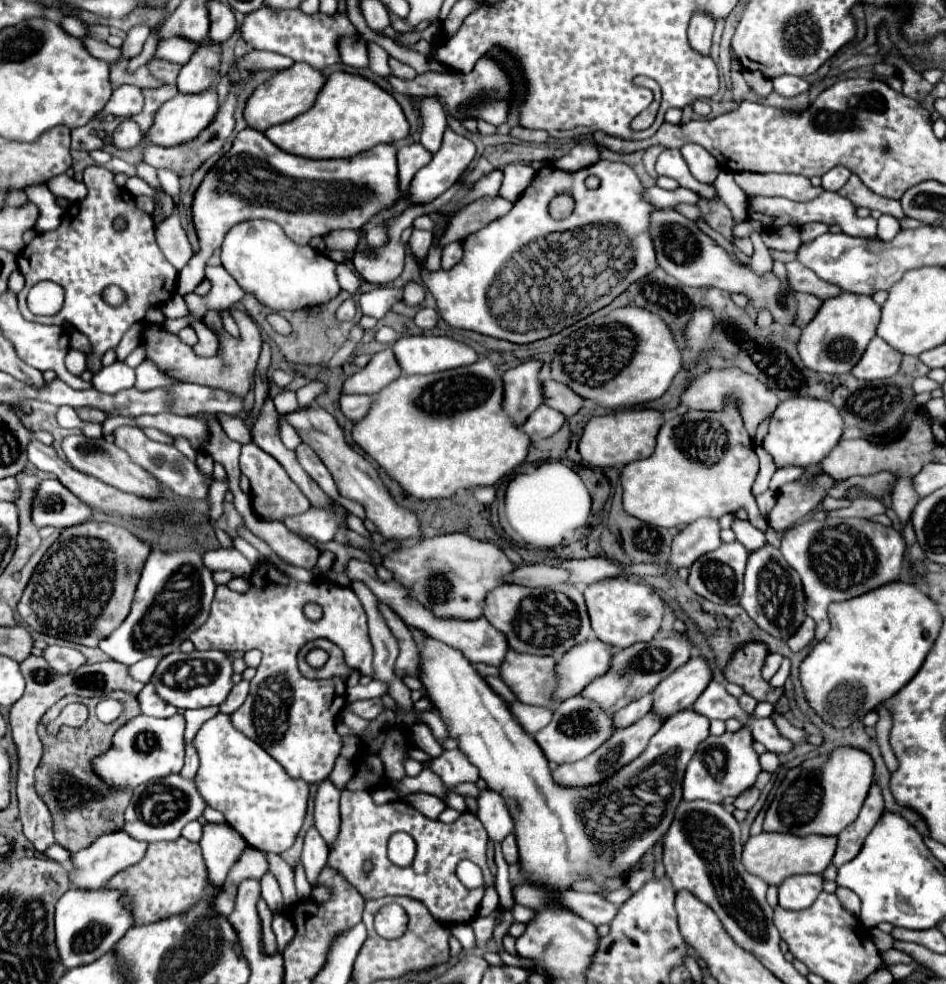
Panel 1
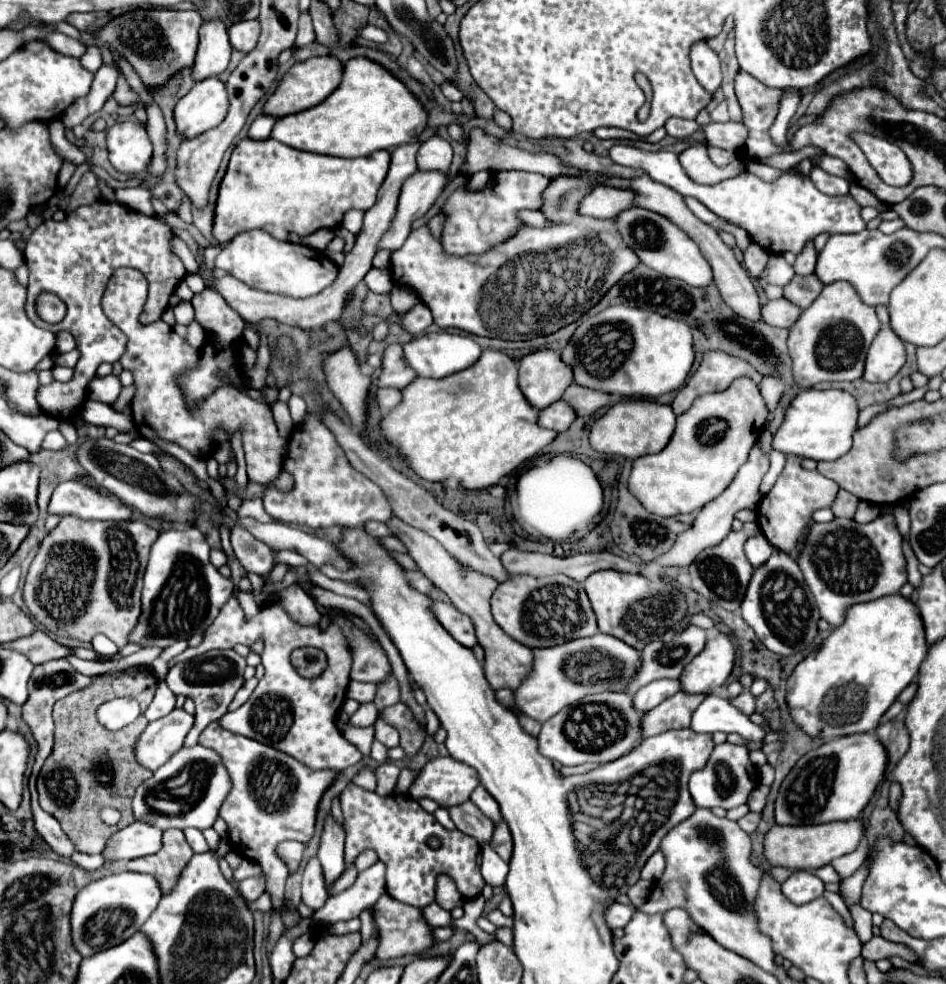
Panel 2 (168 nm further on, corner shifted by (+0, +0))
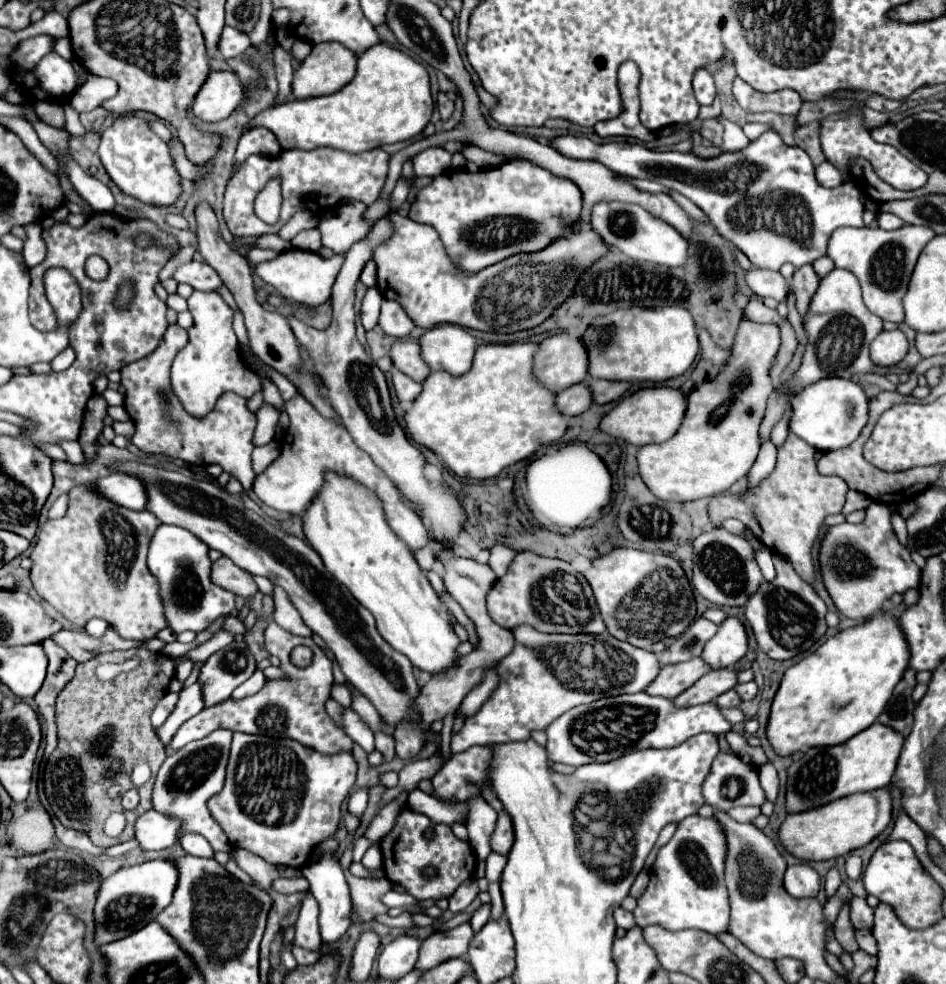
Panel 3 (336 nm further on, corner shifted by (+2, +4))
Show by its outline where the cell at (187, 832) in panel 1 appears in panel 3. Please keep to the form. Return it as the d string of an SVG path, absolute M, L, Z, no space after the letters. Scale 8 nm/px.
M188 834L188 836L184 836L184 838L180 840L180 844L182 844L182 848L184 848L186 854L202 856L202 858L208 858L208 856L212 858L212 856L214 856L212 846L210 846L208 840L206 840L204 836L200 836L200 834Z

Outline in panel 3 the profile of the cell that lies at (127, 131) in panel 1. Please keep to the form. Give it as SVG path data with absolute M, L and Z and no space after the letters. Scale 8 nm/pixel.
M128 114L116 118L114 124L102 132L98 154L106 172L124 194L140 198L142 202L152 202L162 206L168 206L178 198L180 176L174 168L168 146L148 128L144 116Z

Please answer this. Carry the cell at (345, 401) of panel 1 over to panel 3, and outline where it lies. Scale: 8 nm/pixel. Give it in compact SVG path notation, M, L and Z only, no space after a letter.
M394 370L394 374L392 374L392 388L394 388L394 392L396 392L398 402L404 404L404 402L412 402L412 400L420 394L422 384L412 382L412 378L408 378L408 376L404 376L402 372Z

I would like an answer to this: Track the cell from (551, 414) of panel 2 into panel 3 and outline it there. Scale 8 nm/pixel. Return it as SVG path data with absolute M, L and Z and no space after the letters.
M574 384L558 392L554 398L554 404L556 404L556 410L564 416L578 416L590 408L592 394L588 392L588 388L584 388L584 384Z

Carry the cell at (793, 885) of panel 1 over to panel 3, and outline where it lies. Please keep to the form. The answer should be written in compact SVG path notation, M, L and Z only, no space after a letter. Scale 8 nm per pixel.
M794 864L786 868L784 888L794 898L810 898L820 890L820 876L806 864Z

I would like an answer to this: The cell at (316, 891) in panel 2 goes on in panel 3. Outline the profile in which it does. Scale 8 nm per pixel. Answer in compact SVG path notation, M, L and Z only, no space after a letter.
M304 892L300 916L298 916L298 922L296 922L294 944L302 946L302 948L310 948L310 950L316 950L316 948L322 946L320 928L318 928L318 914L320 914L318 902L314 900L312 892Z

